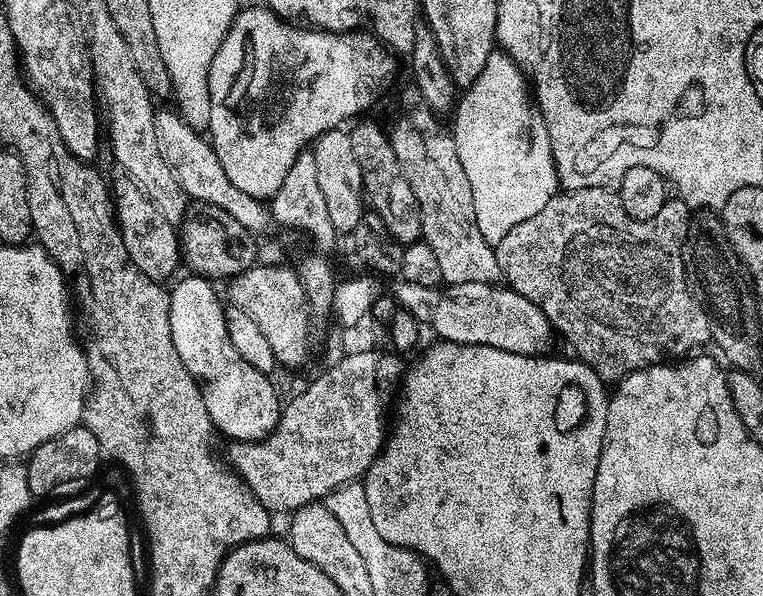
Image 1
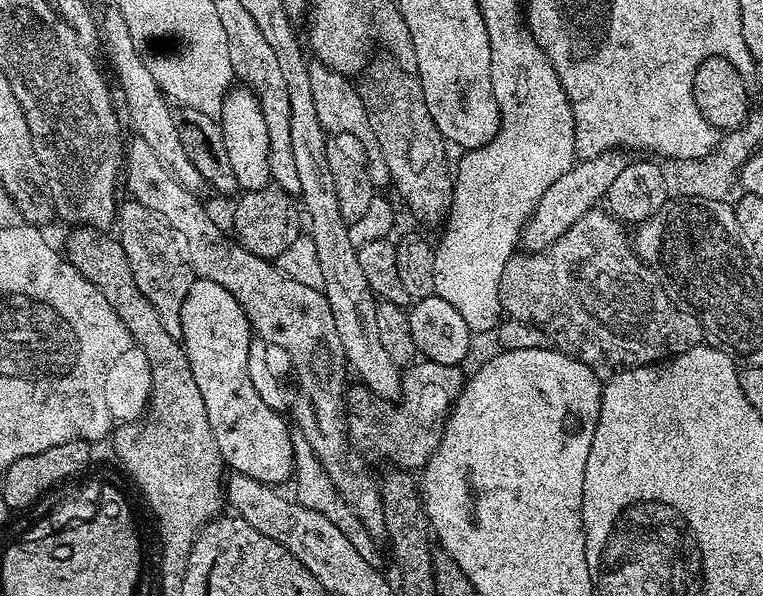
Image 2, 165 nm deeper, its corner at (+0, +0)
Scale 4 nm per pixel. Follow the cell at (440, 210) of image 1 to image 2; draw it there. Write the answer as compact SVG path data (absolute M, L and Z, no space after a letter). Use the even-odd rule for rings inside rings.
M391 58L373 59L358 76L360 97L366 106L374 138L382 150L382 158L390 170L390 181L400 191L408 208L424 224L436 224L445 219L452 206L454 176L448 172L448 156L444 153L444 135L434 126L419 79L402 70Z

